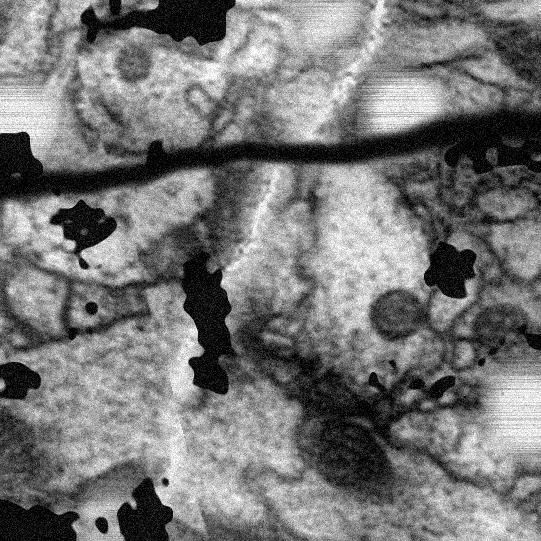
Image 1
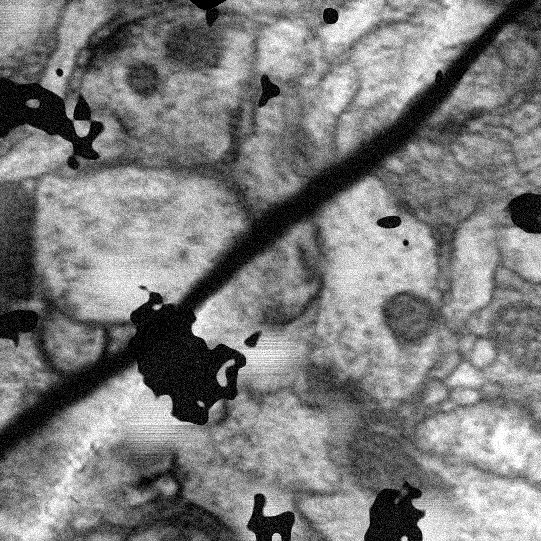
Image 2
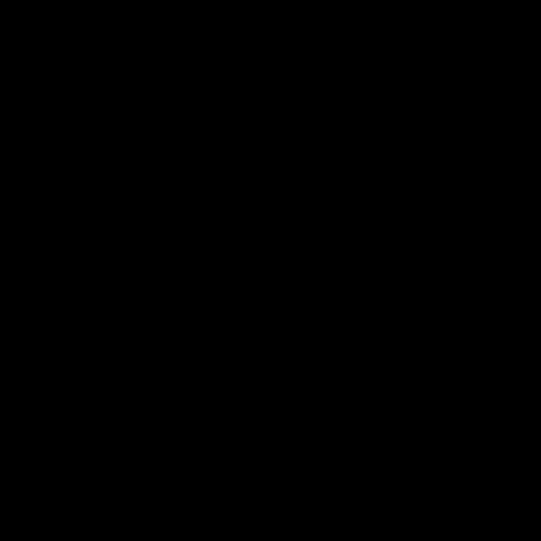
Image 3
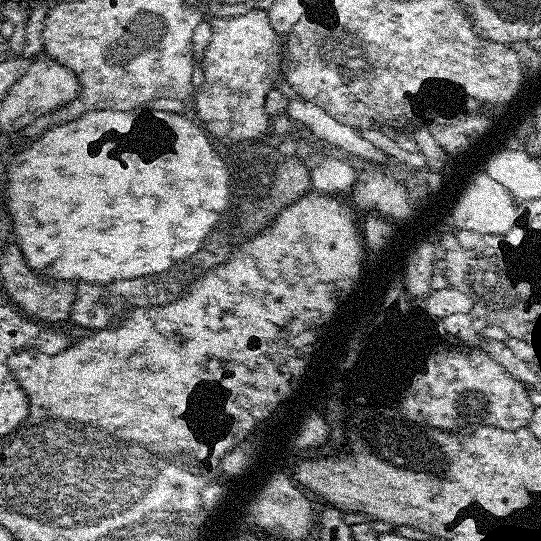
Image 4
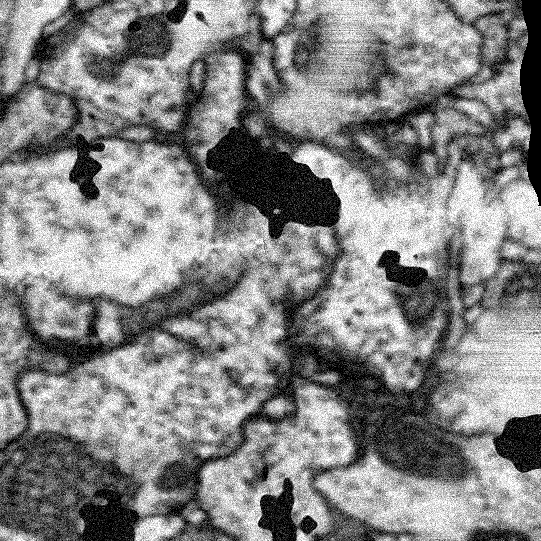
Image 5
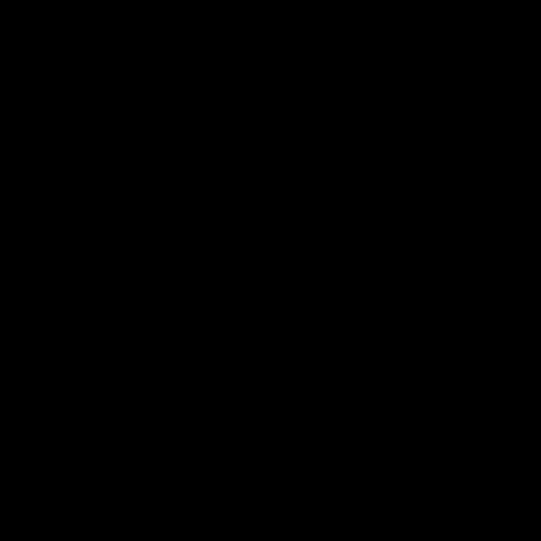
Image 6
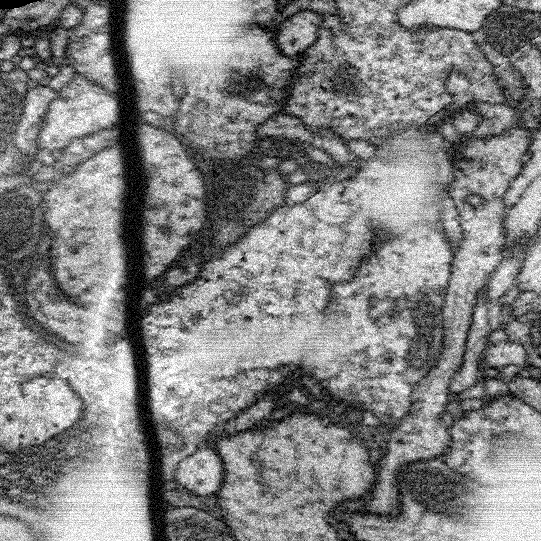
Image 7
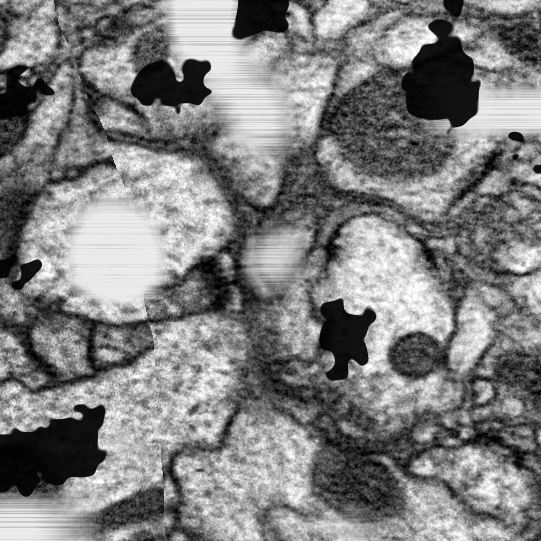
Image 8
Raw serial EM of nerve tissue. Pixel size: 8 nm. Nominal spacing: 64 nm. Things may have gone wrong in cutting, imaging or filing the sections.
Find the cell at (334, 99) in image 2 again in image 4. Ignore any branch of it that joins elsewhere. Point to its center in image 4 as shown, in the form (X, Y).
(287, 10)

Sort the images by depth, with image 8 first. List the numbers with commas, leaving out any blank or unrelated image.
8, 1, 2, 5, 4, 7

